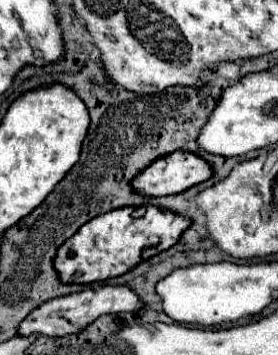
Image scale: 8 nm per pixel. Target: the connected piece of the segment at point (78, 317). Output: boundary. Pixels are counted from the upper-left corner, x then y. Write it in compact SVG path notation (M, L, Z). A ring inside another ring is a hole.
M126 285L122 287L100 287L100 289L86 289L80 293L70 293L64 297L54 297L50 301L44 301L28 313L26 321L18 327L18 335L46 335L46 337L62 337L68 333L76 333L84 329L90 321L98 319L106 313L122 313L122 311L138 311L142 307L142 301L136 297L134 291L130 291Z

